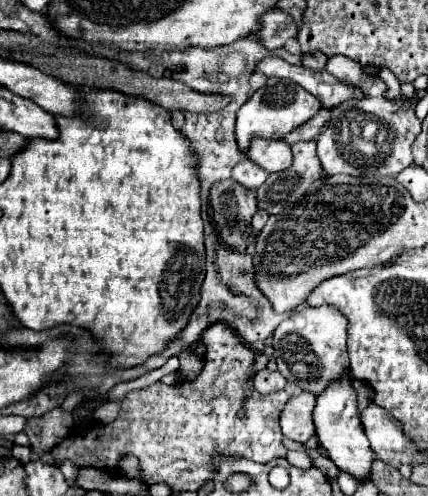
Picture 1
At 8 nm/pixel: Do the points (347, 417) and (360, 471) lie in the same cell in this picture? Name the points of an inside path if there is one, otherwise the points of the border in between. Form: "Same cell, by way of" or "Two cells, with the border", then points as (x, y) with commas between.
Same cell, by way of (344, 459)

